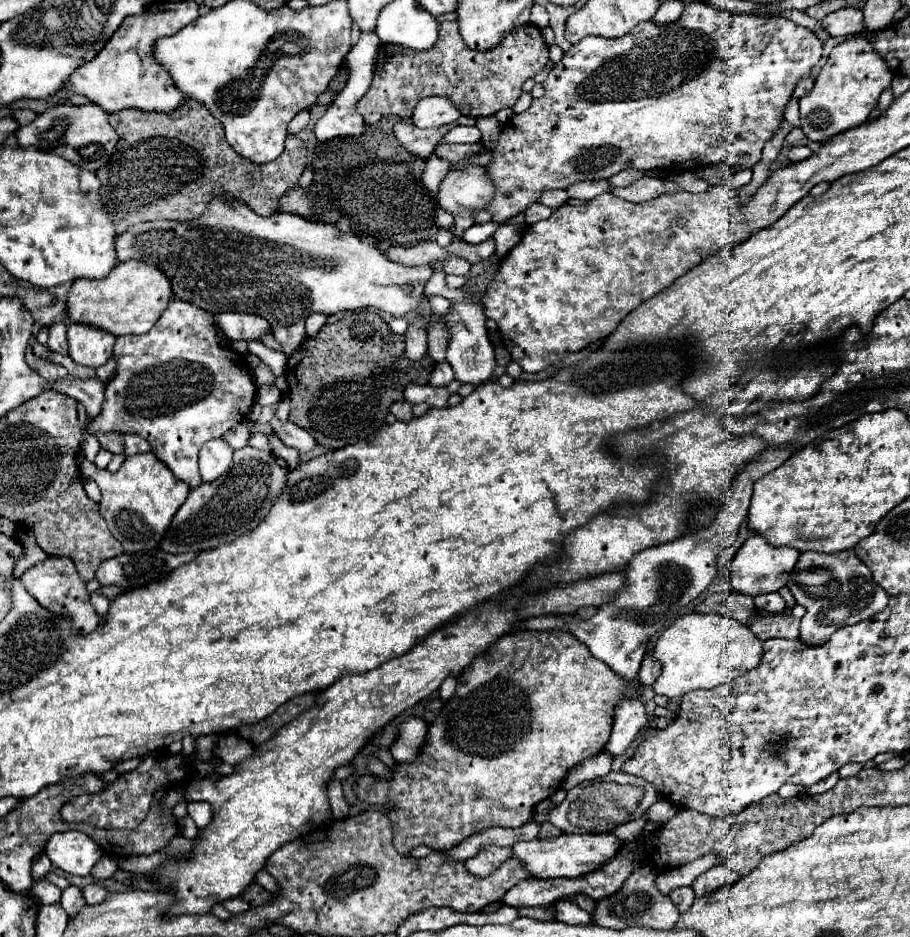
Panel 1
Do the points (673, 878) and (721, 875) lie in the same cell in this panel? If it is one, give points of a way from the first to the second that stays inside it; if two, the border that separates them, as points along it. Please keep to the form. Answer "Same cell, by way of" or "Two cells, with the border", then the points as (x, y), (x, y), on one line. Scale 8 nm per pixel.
Two cells, with the border (692, 887), (693, 882), (701, 874), (703, 874), (703, 872), (706, 872), (707, 870), (710, 870), (713, 866), (722, 864), (723, 862)

